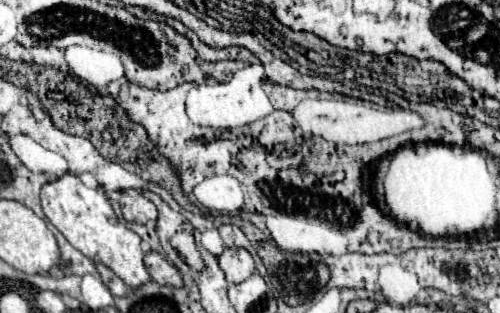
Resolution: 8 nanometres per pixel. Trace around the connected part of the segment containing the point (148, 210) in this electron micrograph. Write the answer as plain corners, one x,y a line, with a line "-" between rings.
122,192
120,206
128,222
146,224
150,220
156,220
156,206
140,192

